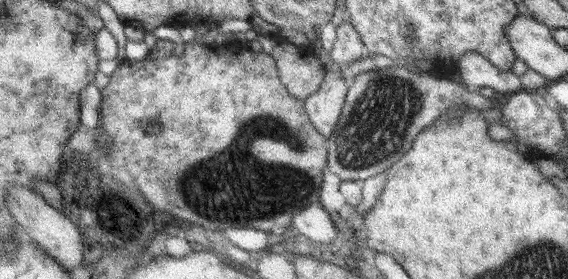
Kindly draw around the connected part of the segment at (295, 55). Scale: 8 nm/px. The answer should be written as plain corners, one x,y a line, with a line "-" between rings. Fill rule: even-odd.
257,35
254,40
258,50
273,57
279,80
291,97
304,101
319,89
328,68
314,56
311,45
286,43
284,47
282,37
264,35

